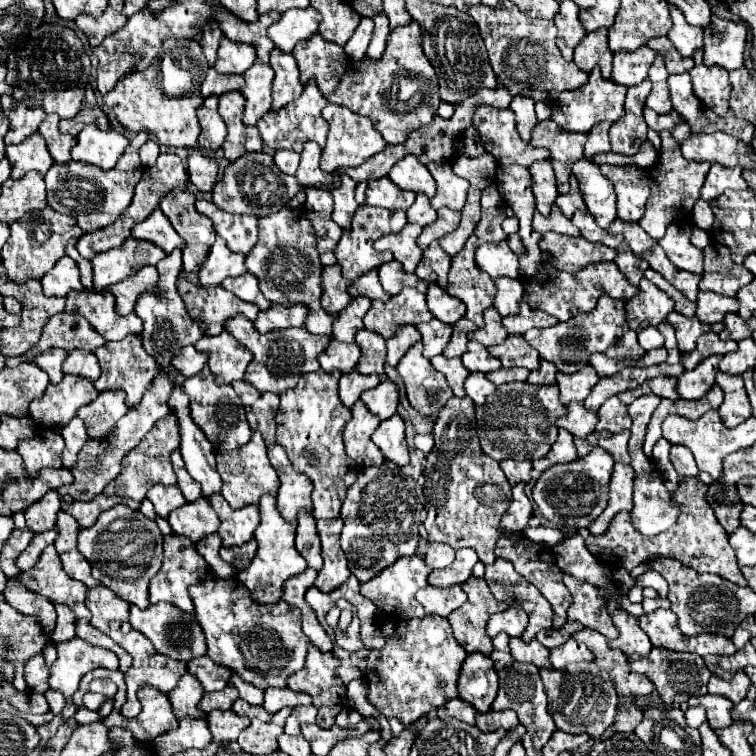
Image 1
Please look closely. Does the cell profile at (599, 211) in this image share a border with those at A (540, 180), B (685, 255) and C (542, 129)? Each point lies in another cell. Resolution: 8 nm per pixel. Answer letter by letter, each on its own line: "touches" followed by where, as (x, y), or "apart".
A: apart
B: apart
C: touches (575, 162)

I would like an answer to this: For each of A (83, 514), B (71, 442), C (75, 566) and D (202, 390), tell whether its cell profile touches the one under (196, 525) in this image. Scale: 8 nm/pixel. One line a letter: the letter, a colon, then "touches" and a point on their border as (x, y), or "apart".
A: apart
B: apart
C: apart
D: apart

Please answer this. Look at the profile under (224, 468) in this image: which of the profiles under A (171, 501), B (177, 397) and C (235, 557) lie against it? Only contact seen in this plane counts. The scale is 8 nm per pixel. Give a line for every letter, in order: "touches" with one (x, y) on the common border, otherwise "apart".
A: apart
B: touches (218, 472)
C: apart

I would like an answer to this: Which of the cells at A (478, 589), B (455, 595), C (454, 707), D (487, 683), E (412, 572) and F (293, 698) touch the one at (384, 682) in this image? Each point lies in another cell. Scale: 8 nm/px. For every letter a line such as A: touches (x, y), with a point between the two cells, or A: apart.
A: touches (454, 636)
B: touches (437, 615)
C: touches (445, 702)
D: touches (459, 675)
E: touches (411, 618)
F: apart

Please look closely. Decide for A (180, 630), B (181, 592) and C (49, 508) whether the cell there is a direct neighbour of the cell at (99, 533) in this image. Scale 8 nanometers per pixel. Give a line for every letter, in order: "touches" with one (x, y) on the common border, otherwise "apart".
A: touches (139, 606)
B: touches (158, 570)
C: apart

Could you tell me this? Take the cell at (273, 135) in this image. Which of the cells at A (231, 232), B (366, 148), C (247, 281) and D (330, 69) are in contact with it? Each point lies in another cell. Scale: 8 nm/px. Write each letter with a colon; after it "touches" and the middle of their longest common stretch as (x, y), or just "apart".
A: apart
B: touches (327, 125)
C: apart
D: touches (317, 86)

